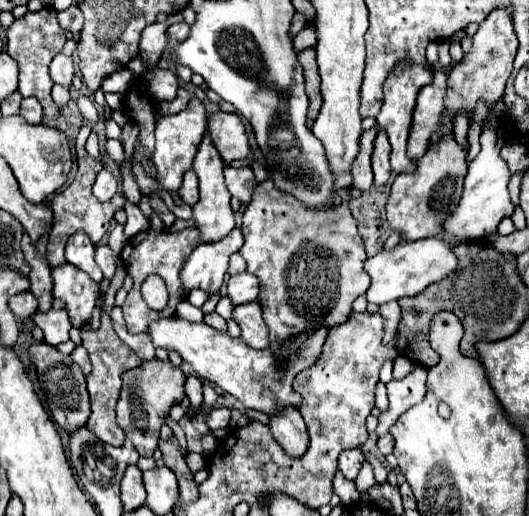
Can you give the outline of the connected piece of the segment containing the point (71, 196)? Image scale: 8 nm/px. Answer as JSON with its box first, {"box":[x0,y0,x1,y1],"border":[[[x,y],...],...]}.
{"box":[48,127,126,265],"border":[[[82,127],[78,137],[76,137],[76,159],[78,159],[78,173],[76,173],[76,179],[72,181],[70,187],[66,187],[64,191],[56,193],[50,197],[52,201],[52,211],[54,211],[54,225],[52,225],[52,231],[50,231],[50,239],[48,239],[48,263],[50,265],[60,265],[64,263],[64,245],[68,241],[68,237],[76,231],[84,231],[94,243],[102,241],[102,237],[106,235],[108,227],[110,227],[110,221],[114,217],[114,213],[118,209],[124,207],[126,199],[122,195],[116,195],[114,199],[106,201],[106,203],[100,203],[94,195],[92,195],[92,183],[96,179],[96,175],[100,173],[102,169],[102,161],[90,157],[84,149],[84,143],[90,135],[90,127]]]}

